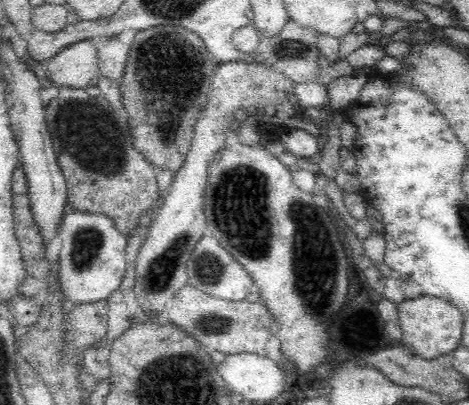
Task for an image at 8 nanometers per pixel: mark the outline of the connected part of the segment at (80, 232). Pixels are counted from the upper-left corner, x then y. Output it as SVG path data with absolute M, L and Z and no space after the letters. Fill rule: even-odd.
M68 205L57 231L62 241L58 271L62 301L68 307L78 303L107 301L113 291L120 289L119 284L125 277L125 247L128 237L117 232L109 217L71 210Z

